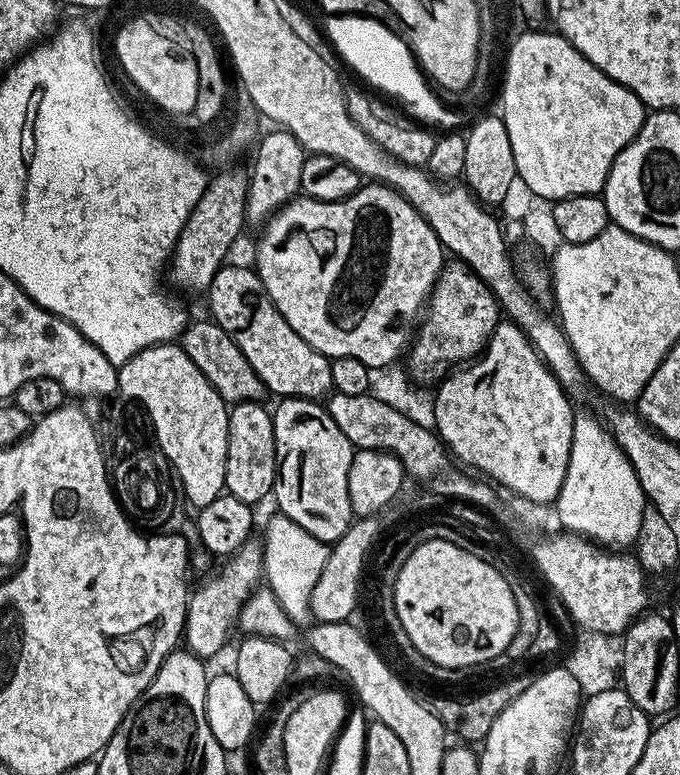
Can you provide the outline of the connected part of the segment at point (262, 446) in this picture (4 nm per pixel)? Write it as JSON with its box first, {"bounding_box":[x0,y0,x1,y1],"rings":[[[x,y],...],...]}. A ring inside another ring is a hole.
{"bounding_box":[224,400,276,506],"rings":[[[251,400],[245,404],[233,404],[231,405],[230,411],[228,413],[228,445],[226,446],[226,482],[224,487],[226,489],[227,495],[238,498],[242,502],[251,504],[253,506],[259,505],[259,500],[264,500],[273,495],[276,486],[276,439],[274,438],[274,426],[272,425],[272,412],[269,409],[264,409],[265,405],[263,403]]]}

